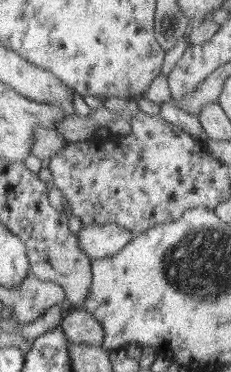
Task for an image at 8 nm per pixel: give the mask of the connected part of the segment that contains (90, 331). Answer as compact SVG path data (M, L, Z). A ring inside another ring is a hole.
M82 308L62 318L59 327L64 331L68 342L102 347L102 340L104 340L102 325Z

